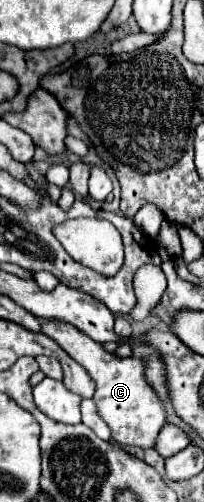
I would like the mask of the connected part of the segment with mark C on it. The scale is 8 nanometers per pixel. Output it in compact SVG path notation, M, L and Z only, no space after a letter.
M41 320L41 332L53 338L97 382L93 400L97 402L101 418L111 428L111 438L121 446L137 446L143 450L153 448L159 430L165 426L167 412L145 378L145 362L141 358L119 358L109 354L103 344L91 340L87 334L63 320Z

